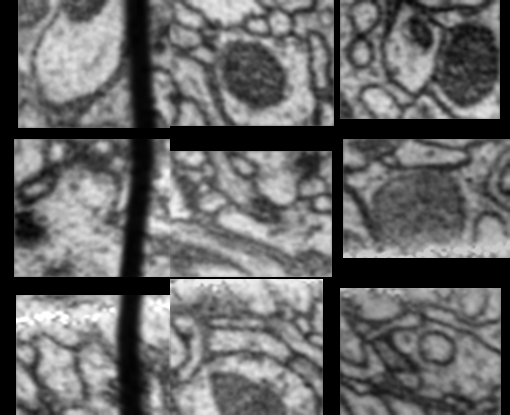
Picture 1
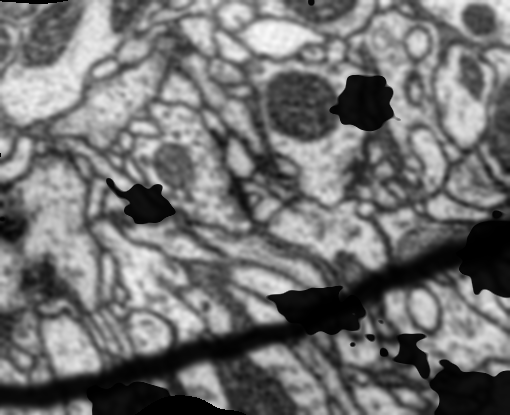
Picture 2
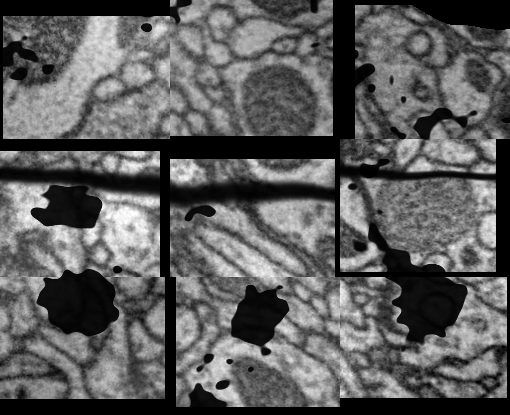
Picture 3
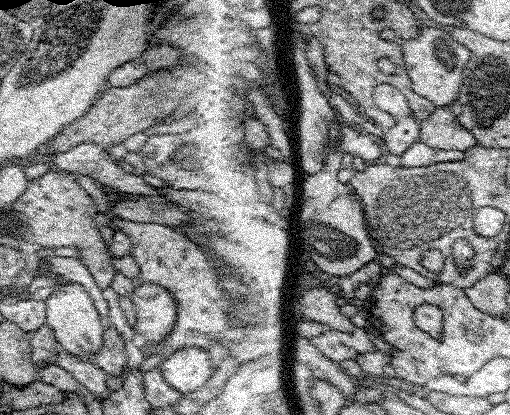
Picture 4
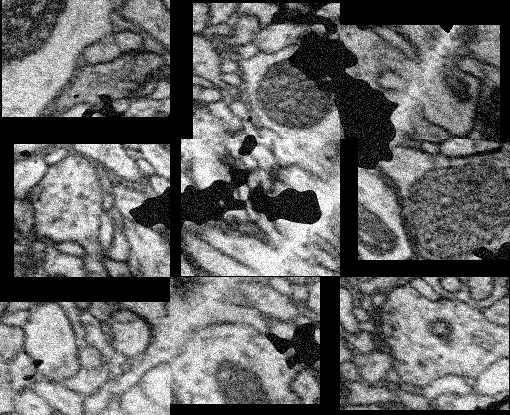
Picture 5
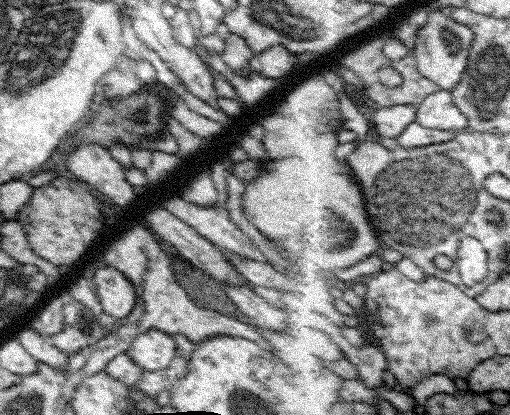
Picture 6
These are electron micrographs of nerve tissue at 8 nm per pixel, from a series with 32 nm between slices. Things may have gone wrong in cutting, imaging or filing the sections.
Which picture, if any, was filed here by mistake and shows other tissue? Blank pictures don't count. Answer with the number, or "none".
none

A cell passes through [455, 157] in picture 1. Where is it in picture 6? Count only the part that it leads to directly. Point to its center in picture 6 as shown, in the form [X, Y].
[415, 136]

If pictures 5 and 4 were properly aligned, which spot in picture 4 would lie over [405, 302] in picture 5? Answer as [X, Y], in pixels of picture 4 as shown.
[388, 291]

